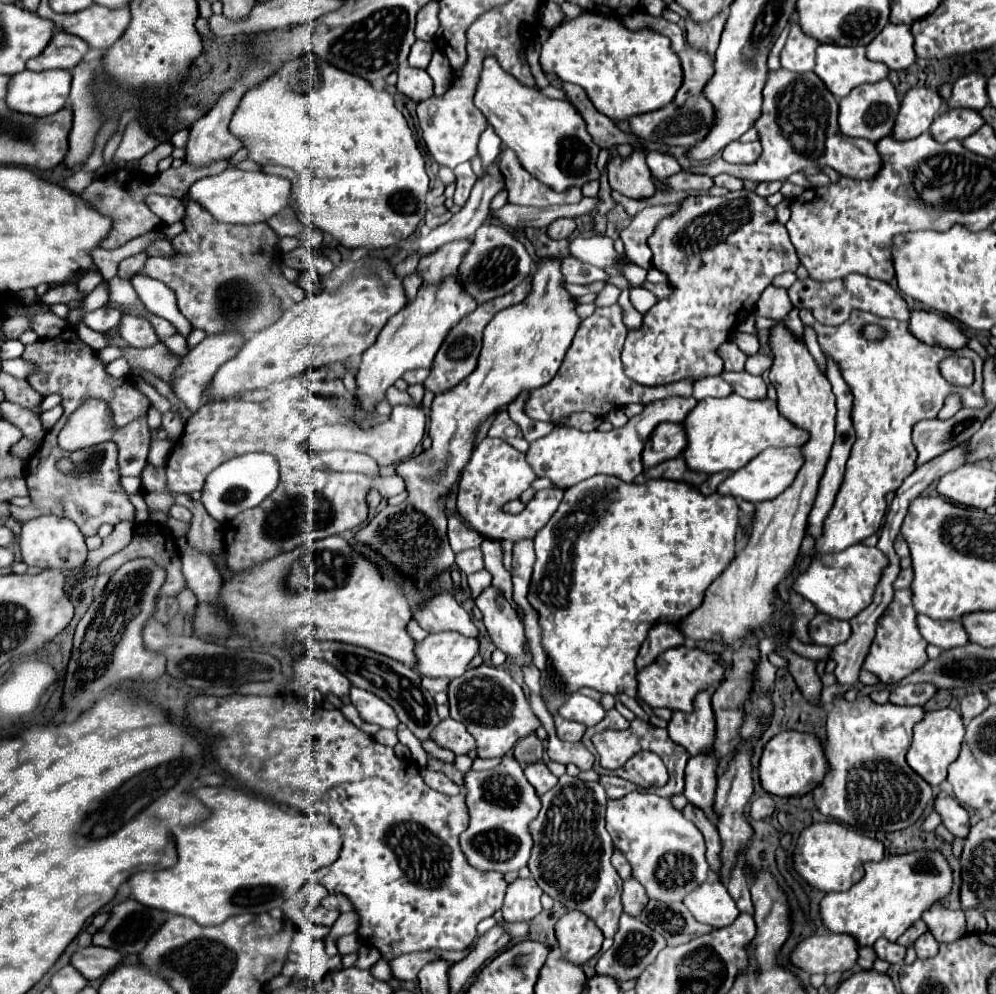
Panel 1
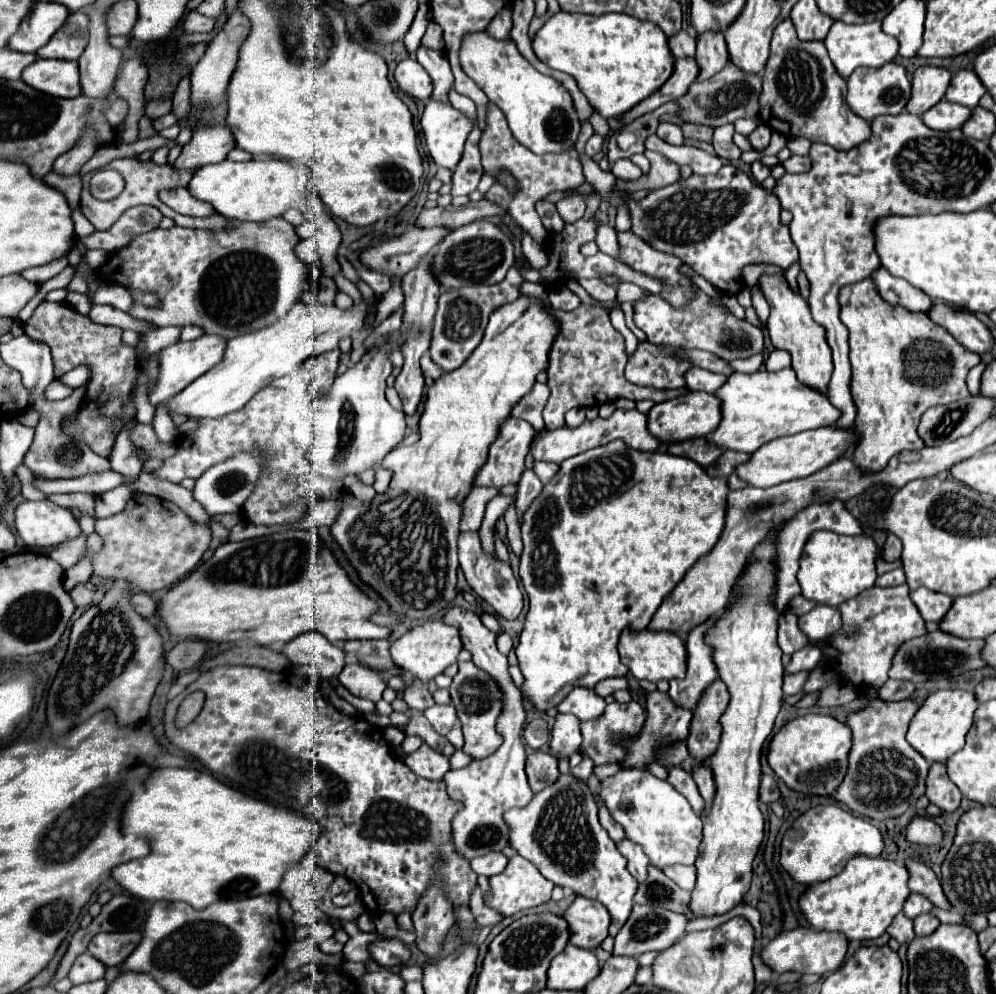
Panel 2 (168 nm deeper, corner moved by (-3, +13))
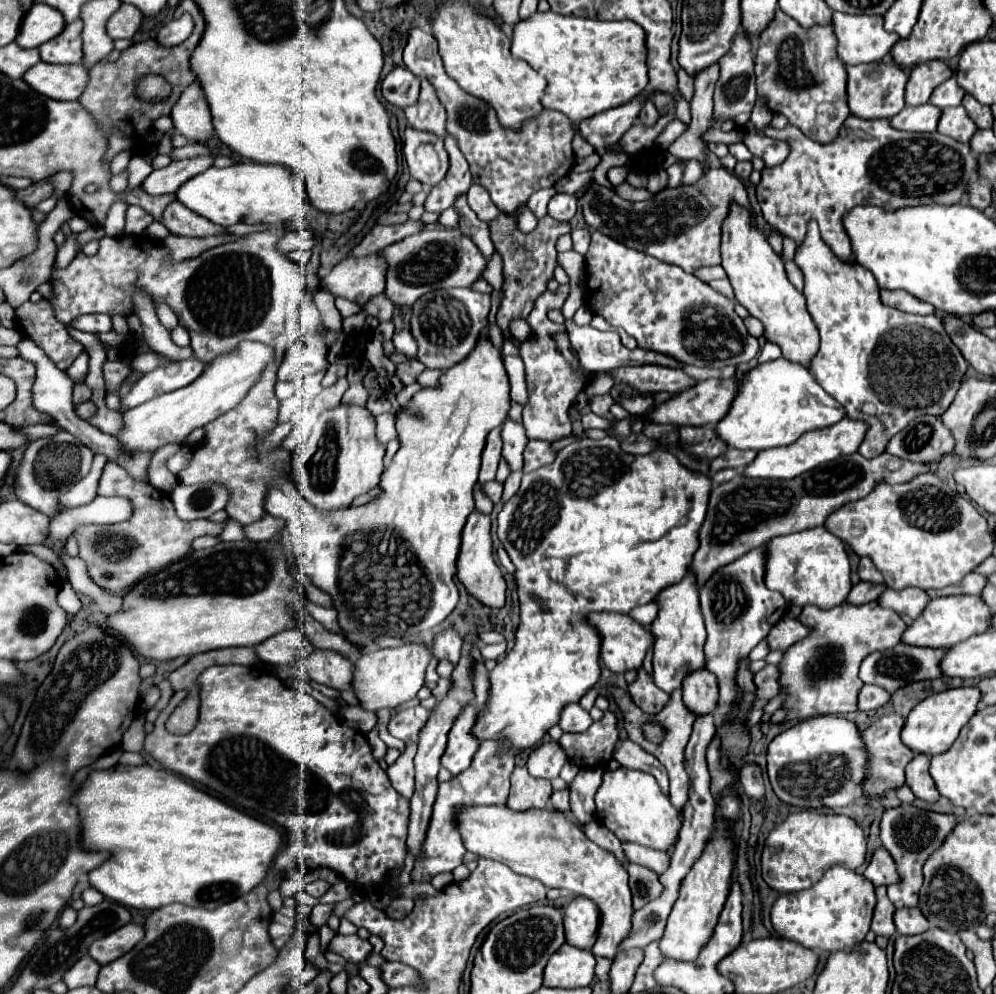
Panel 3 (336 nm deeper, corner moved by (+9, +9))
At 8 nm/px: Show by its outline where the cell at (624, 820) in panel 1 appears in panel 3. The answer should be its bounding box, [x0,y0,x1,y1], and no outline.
[595,768,681,852]

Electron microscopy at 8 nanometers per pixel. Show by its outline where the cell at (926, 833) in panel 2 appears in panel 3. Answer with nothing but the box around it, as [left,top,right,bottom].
[879,804,959,908]

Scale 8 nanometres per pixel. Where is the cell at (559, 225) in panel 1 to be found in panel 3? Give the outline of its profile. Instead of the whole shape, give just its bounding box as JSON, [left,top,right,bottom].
[547,194,577,222]

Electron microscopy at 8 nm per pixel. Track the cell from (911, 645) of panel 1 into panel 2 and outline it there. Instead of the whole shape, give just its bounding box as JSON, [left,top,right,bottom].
[831,586,927,686]

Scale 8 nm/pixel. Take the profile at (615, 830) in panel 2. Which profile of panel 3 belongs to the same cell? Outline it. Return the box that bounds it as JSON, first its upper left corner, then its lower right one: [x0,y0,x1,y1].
[569,766,603,824]

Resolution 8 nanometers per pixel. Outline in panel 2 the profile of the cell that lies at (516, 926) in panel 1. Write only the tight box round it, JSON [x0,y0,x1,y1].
[470,885,504,926]

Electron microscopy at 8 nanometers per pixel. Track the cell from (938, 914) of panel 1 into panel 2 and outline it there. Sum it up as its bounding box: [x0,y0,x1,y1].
[905,860,951,910]

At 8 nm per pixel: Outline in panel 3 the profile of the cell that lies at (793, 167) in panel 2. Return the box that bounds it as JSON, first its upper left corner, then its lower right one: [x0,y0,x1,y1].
[743,134,791,166]

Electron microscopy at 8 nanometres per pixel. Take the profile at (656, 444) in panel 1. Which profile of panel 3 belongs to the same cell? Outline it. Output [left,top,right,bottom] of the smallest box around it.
[651,374,741,426]

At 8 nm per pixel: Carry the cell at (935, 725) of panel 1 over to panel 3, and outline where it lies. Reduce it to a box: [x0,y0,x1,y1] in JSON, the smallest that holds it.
[901,686,979,754]

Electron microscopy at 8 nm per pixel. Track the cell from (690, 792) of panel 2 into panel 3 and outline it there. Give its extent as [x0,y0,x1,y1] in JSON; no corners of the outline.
[613,740,669,794]

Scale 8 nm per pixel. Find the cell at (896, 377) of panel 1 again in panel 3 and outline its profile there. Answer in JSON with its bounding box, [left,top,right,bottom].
[793,220,967,458]

